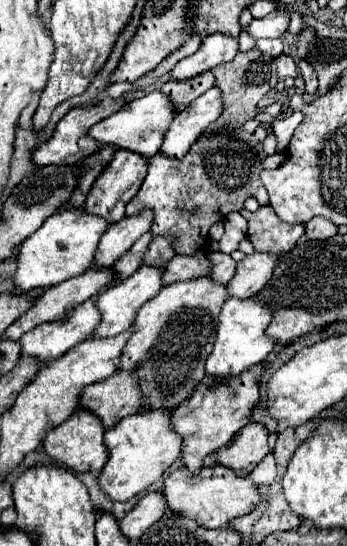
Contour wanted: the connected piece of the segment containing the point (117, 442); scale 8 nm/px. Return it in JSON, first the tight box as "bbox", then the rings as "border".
{"bbox":[99,409,181,501],"border":[[[151,409],[121,419],[113,429],[105,433],[105,445],[109,447],[109,461],[99,475],[103,491],[113,501],[127,501],[149,485],[161,479],[161,475],[175,463],[181,453],[181,435],[171,425],[171,411]]]}

